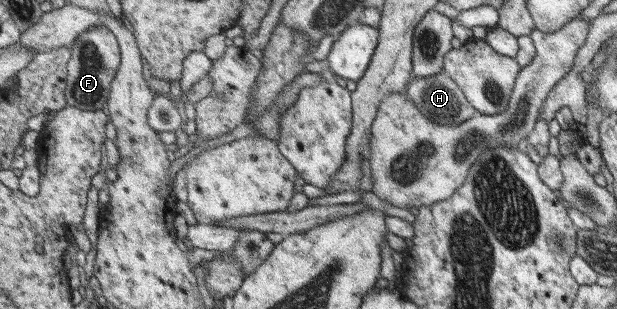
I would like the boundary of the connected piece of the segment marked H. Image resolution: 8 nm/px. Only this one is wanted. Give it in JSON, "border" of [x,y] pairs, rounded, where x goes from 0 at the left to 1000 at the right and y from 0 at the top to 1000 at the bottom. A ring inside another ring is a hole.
{"border":[[[718,230],[694,249],[666,252],[655,301],[682,372],[708,401],[742,405],[771,359]]]}

